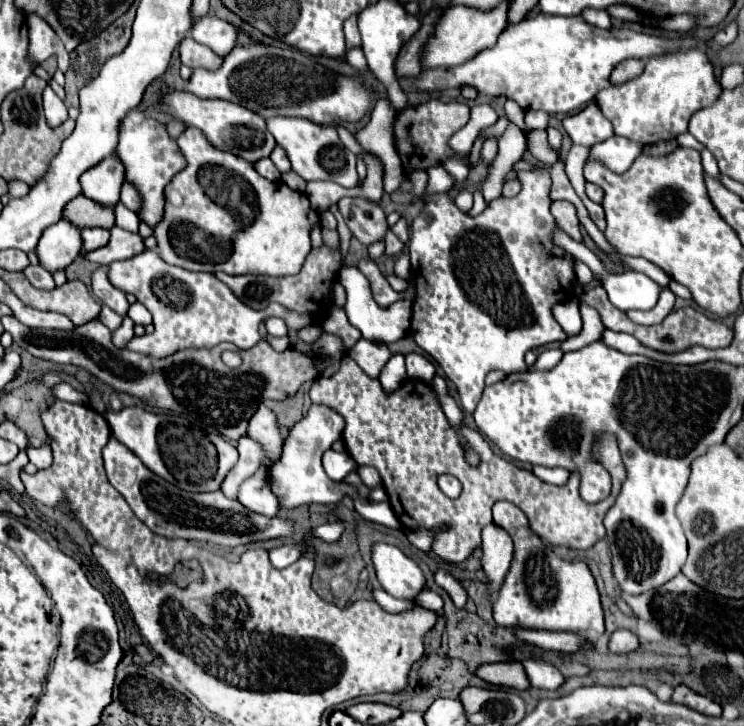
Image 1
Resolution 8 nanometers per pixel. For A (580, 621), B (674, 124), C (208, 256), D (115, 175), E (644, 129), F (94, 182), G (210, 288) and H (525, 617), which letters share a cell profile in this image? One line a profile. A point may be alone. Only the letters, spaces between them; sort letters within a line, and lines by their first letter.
A H
B E
C
D F
G

